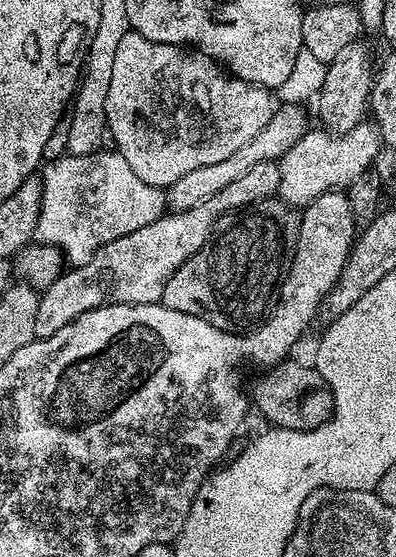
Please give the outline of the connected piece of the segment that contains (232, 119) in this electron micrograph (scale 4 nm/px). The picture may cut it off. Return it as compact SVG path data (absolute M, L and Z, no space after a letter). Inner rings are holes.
M129 30L123 37L123 41L119 41L119 49L115 49L115 66L111 69L111 85L107 89L108 138L117 154L124 157L127 165L131 165L131 169L135 173L135 177L139 177L139 181L147 181L147 185L152 187L168 189L175 181L179 181L179 177L184 177L185 174L191 173L194 169L200 169L203 165L215 165L219 161L231 157L231 153L243 149L243 145L247 145L247 141L251 141L251 137L255 137L255 133L263 133L263 125L267 125L267 121L271 121L275 110L275 102L273 103L273 99L269 95L272 94L266 88L243 81L236 75L230 75L210 55L204 55L203 52L184 45L147 41L147 37Z

